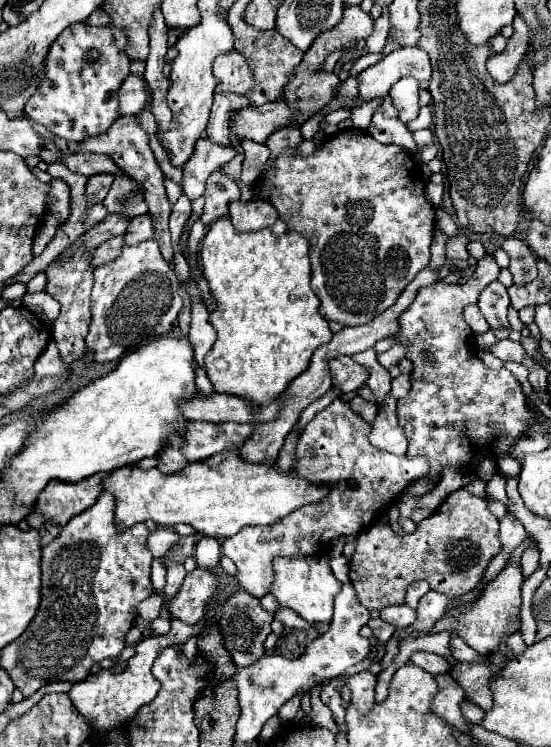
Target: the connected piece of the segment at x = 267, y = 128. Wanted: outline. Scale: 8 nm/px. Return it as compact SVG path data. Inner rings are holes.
M274 102L274 104L264 104L264 106L248 106L232 116L232 132L240 140L254 140L258 144L264 144L266 138L288 126L292 120L294 110L286 102Z

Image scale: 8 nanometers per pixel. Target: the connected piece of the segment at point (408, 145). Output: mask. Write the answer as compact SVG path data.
M384 96L382 106L374 110L372 126L366 132L372 134L372 138L380 144L398 144L408 152L414 152L416 148L412 134L408 132L406 124L398 120L398 110L392 106L388 96Z

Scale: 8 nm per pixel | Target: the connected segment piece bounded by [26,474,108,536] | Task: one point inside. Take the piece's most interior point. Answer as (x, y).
(59, 501)

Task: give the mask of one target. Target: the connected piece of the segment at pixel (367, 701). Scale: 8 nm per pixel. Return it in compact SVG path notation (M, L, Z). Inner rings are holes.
M368 670L354 674L346 680L346 686L352 690L352 704L360 712L370 712L374 706L374 686L376 686L376 676L370 674Z

